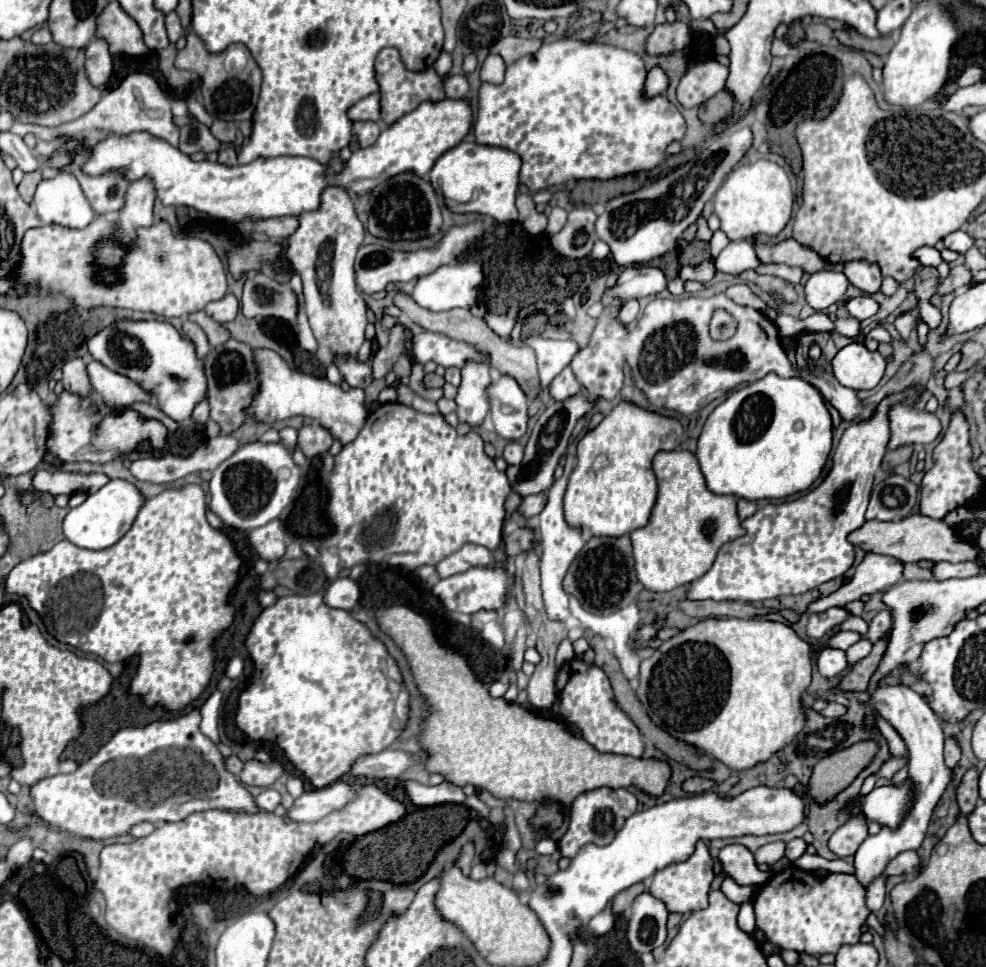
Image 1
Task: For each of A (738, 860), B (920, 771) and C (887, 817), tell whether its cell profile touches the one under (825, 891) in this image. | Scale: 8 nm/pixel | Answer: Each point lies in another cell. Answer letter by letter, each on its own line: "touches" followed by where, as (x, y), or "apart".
A: touches (767, 881)
B: touches (858, 880)
C: apart

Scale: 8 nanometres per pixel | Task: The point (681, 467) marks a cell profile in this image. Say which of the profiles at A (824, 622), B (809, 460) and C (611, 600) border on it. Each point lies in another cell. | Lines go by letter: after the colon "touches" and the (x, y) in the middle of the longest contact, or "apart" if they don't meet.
A: apart
B: touches (706, 482)
C: touches (633, 563)

